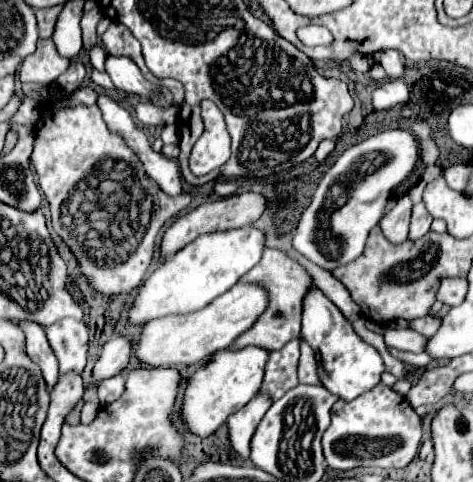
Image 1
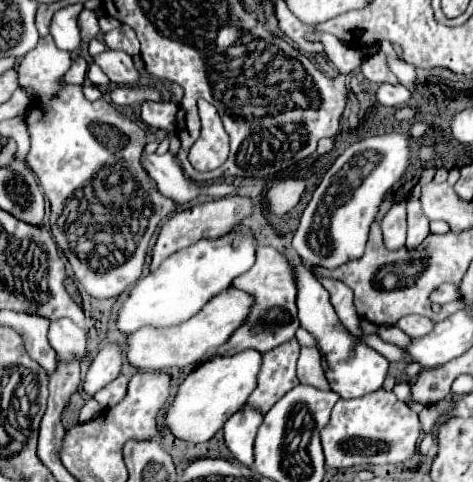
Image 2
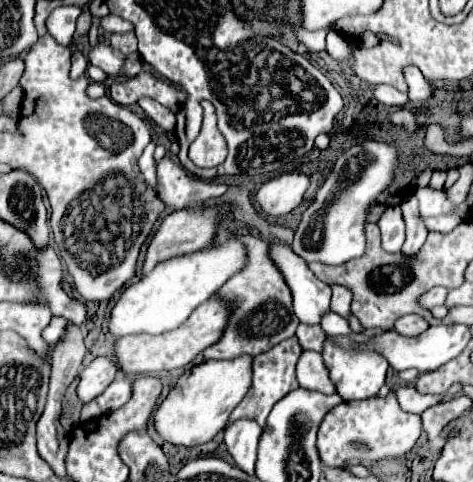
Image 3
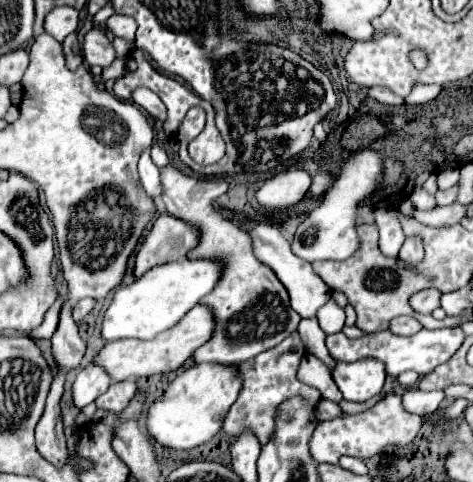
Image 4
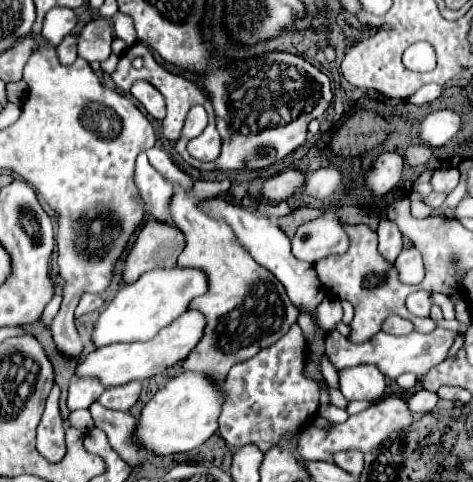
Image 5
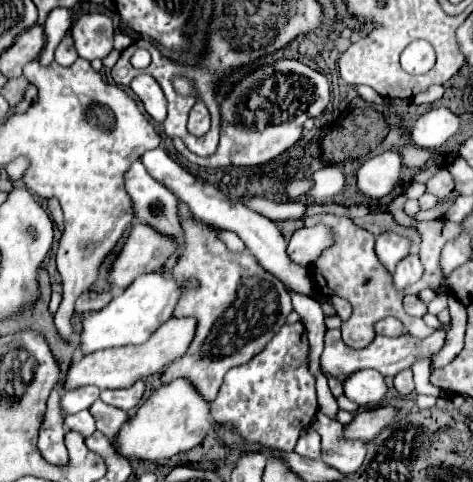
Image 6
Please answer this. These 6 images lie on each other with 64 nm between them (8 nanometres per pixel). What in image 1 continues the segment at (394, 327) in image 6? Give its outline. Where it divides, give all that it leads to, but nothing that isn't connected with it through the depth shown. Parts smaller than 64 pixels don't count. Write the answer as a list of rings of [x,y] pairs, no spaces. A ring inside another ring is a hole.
[[[424,316],[424,318],[416,318],[416,320],[412,320],[412,322],[410,322],[410,328],[430,338],[430,336],[434,336],[434,334],[438,332],[440,324],[442,324],[442,318],[434,318],[434,316]]]

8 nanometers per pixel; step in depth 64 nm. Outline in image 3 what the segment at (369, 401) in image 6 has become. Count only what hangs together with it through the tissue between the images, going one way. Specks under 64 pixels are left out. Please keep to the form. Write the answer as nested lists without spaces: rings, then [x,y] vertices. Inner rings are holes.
[[[326,340],[322,356],[324,356],[324,362],[328,366],[330,380],[334,382],[336,392],[342,396],[344,402],[376,396],[378,390],[384,386],[388,360],[382,354],[378,354],[376,350],[370,350],[370,348],[360,348],[360,350],[356,350],[356,348],[340,348],[334,342]]]

